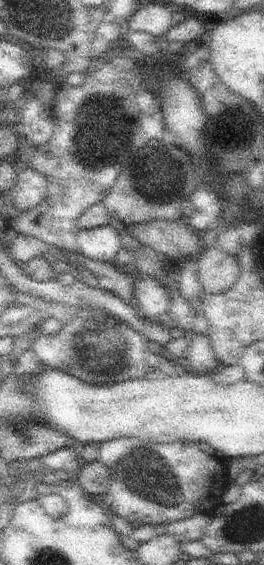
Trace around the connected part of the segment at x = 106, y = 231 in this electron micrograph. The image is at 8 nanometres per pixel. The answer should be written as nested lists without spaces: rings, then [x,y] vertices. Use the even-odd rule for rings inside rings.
[[[111,225],[81,229],[76,234],[76,243],[86,257],[110,263],[113,263],[122,248],[120,236]]]

